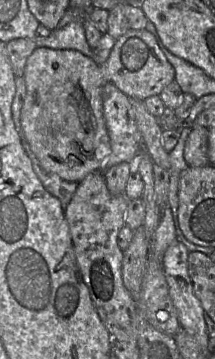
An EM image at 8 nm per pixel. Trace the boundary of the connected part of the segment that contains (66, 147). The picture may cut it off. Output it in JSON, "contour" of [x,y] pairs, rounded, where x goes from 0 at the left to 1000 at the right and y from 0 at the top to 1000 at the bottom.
{"contour":[[[600,84],[577,97],[535,111],[530,128],[512,145],[502,164],[474,175],[451,178],[433,164],[395,156],[377,145],[340,136],[242,136],[219,131],[167,131],[149,150],[130,159],[116,187],[112,217],[121,228],[121,265],[98,306],[98,354],[112,376],[140,404],[149,423],[181,448],[191,468],[228,482],[270,487],[307,504],[367,510],[414,482],[465,476],[474,457],[488,451],[516,426],[516,401],[502,365],[488,345],[474,287],[474,248],[488,234],[526,231],[563,256],[591,265],[609,279],[670,281],[679,273],[716,265],[744,265],[749,253],[814,220],[814,195],[781,173],[777,162],[740,134],[726,109],[707,92],[665,84]]]}

